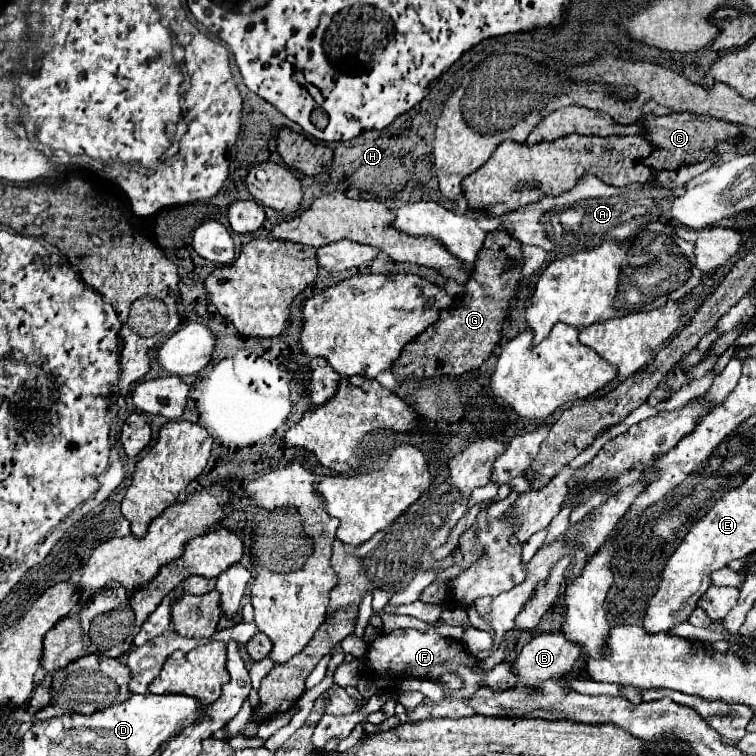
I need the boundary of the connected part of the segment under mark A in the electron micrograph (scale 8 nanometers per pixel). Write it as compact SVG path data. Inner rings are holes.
M657 171L655 181L647 183L647 187L643 187L641 191L633 191L633 185L611 187L601 179L589 175L583 177L571 191L565 191L557 197L543 197L533 205L511 211L501 221L507 231L523 245L537 245L557 255L571 255L577 251L593 249L607 239L627 241L629 237L633 237L639 225L649 221L663 221L665 213L669 211L669 205L673 197L677 197L677 193L665 187L663 181L669 179L667 173L669 171Z

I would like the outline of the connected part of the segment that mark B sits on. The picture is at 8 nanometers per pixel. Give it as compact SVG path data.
M563 631L539 633L519 653L513 669L521 675L521 685L539 687L547 679L565 677L581 655L579 645L565 639Z

